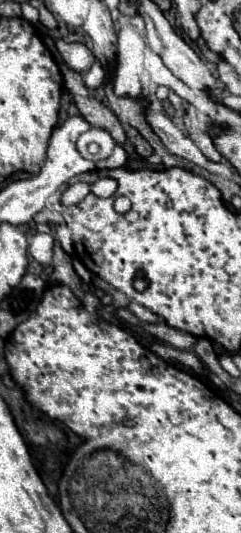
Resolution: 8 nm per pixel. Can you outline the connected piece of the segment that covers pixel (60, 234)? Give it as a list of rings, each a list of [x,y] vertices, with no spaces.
[[[60,224],[60,226],[58,226],[58,230],[56,230],[56,238],[60,240],[62,248],[64,248],[68,254],[74,252],[74,246],[72,246],[72,232],[70,232],[70,228],[68,228],[66,224]]]

